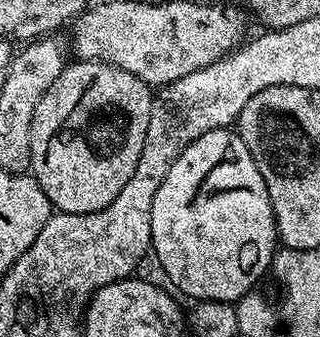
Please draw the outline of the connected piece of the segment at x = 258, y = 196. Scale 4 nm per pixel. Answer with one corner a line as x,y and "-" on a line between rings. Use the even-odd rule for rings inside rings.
218,128
201,134
169,166
165,182
161,182
153,197
151,252
171,279
170,287
180,288
195,302
238,302
256,287
255,283
266,272
268,275
272,271
278,244
273,202
269,202
265,178
261,178
261,170
257,170
257,162
253,162
253,154
249,154
238,131

